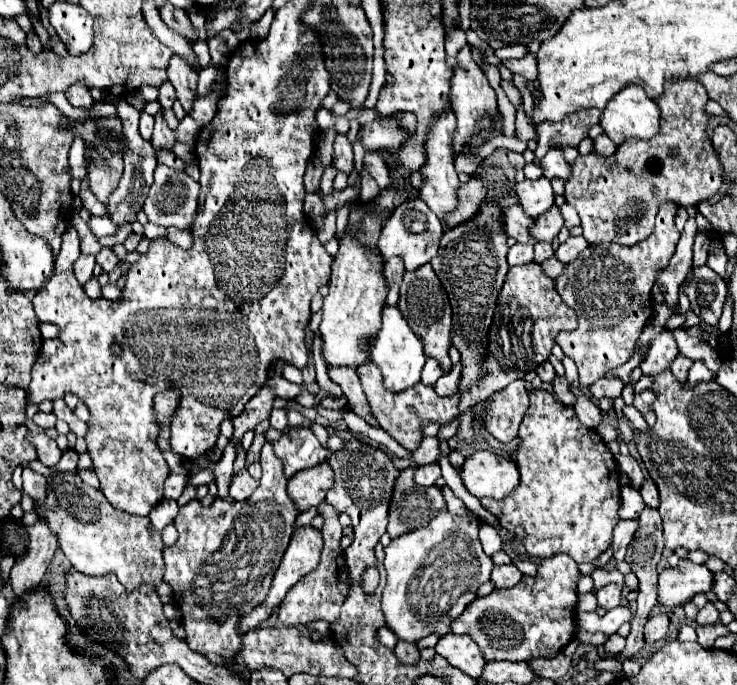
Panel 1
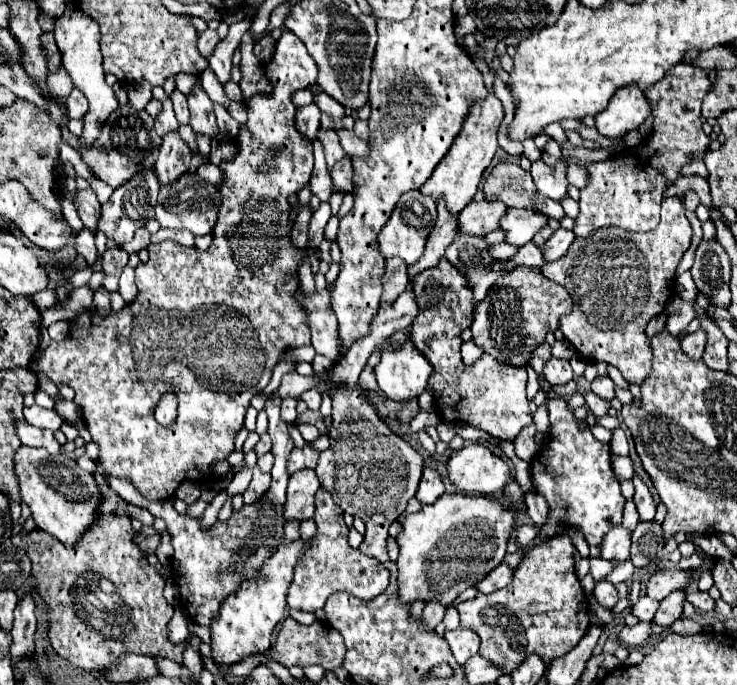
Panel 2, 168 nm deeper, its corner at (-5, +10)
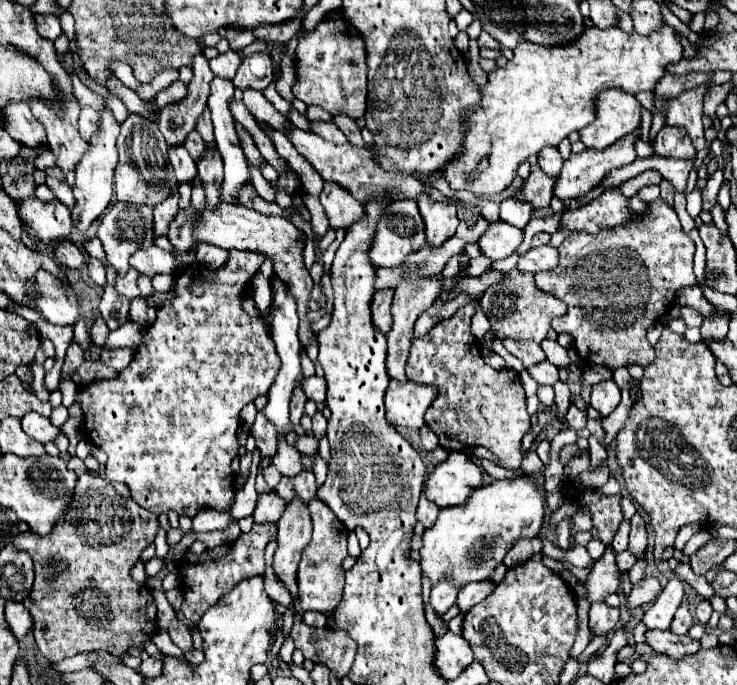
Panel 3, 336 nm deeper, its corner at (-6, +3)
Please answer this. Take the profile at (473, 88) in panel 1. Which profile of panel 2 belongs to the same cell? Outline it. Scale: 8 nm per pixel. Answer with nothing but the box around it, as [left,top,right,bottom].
[420,94,504,216]

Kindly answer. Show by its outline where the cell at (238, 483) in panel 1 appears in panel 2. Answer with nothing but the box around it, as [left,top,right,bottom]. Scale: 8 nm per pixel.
[244,466,270,504]

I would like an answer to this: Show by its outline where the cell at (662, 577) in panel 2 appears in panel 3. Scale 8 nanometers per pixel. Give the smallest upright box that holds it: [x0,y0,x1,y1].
[625,577,661,607]

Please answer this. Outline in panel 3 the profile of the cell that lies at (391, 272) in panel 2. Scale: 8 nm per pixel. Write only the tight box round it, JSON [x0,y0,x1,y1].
[371,289,395,333]

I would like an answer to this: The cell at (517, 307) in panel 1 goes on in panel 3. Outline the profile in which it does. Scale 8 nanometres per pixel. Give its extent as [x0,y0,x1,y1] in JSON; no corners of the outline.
[481,269,567,343]

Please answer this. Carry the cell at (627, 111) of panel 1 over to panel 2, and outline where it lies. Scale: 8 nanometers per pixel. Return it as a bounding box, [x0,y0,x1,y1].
[594,86,650,138]

